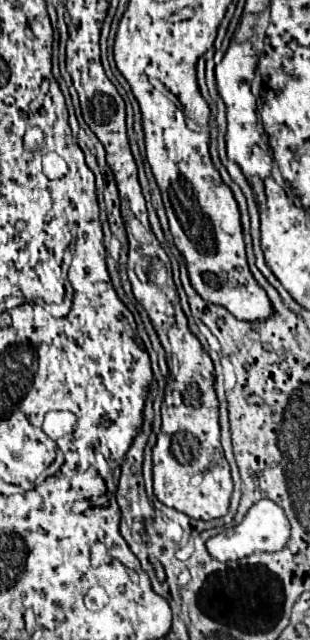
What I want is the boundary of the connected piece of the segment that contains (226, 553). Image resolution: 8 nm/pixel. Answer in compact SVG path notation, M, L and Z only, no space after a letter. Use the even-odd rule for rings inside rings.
M263 499L249 509L243 523L211 537L207 541L207 549L219 561L235 561L235 559L243 559L243 557L257 553L257 551L267 551L267 553L279 551L287 545L287 541L289 541L289 521L287 521L283 509L277 503Z

